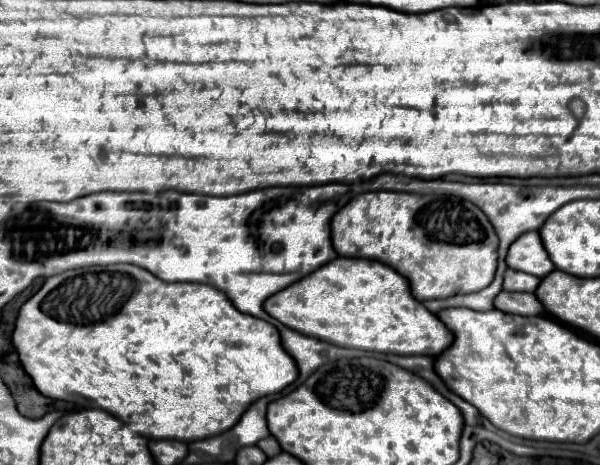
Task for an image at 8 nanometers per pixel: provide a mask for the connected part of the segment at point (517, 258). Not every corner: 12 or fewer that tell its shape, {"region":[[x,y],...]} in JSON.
{"region":[[539,232],[519,236],[509,248],[513,270],[545,278],[555,270]]}

